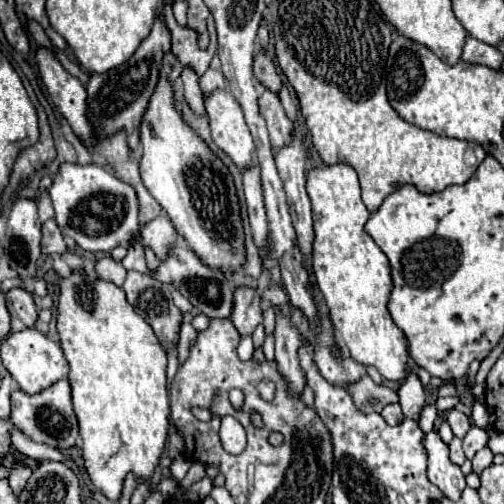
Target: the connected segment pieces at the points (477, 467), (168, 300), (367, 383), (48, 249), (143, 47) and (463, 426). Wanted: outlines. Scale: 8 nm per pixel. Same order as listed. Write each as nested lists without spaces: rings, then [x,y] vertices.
[[[482,447],[482,449],[474,455],[474,459],[472,459],[472,471],[480,475],[480,471],[482,471],[484,467],[492,465],[492,459],[494,459],[494,453],[490,451],[490,447]]]
[[[128,271],[124,293],[134,311],[138,311],[154,329],[164,351],[172,351],[180,335],[182,311],[174,305],[170,291],[164,289],[164,283],[156,283],[146,275]]]
[[[362,375],[358,383],[346,383],[344,389],[350,393],[354,405],[362,413],[380,413],[384,405],[396,403],[396,393],[384,385],[376,385],[368,375]]]
[[[48,219],[42,225],[42,253],[44,255],[64,253],[64,249],[66,249],[66,245],[64,245],[64,239],[62,239],[60,229],[56,227],[56,221],[54,219]]]
[[[156,17],[150,35],[140,43],[136,53],[126,63],[110,69],[106,73],[92,73],[90,75],[90,79],[86,83],[86,91],[88,91],[86,117],[92,125],[92,135],[96,141],[106,141],[108,137],[114,137],[116,133],[124,131],[126,139],[128,139],[128,147],[132,151],[138,147],[140,121],[142,121],[146,105],[154,93],[158,75],[160,75],[160,67],[162,67],[162,55],[168,49],[170,49],[170,33],[164,27],[162,19]]]
[[[450,409],[448,415],[446,415],[446,421],[450,423],[454,435],[460,437],[460,439],[466,435],[466,431],[468,431],[468,427],[470,427],[470,419],[468,419],[462,411],[458,411],[458,409]]]

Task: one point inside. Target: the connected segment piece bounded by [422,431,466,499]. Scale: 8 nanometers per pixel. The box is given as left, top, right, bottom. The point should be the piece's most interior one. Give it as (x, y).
(446, 476)

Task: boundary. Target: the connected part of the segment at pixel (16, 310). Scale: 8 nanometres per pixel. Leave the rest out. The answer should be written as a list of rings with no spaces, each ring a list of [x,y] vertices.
[[[14,287],[14,289],[6,291],[4,297],[6,297],[6,305],[8,305],[10,315],[22,319],[26,327],[32,327],[36,317],[38,317],[38,311],[36,311],[36,305],[32,301],[32,295],[22,287]]]

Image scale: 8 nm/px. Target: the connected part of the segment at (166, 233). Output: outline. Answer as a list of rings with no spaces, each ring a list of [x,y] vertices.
[[[160,213],[156,219],[148,221],[144,225],[144,229],[140,231],[140,243],[152,247],[156,257],[164,255],[164,247],[168,247],[168,243],[176,243],[176,241],[178,241],[178,235],[176,235],[170,219],[164,213]]]

